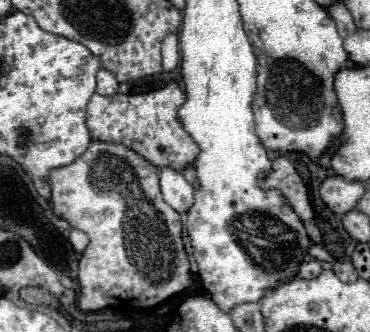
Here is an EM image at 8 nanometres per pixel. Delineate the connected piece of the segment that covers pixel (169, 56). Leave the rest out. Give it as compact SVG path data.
M172 33L162 43L162 65L164 71L174 71L178 67L180 53L178 53L178 37Z

